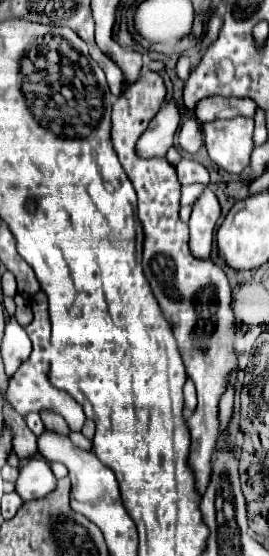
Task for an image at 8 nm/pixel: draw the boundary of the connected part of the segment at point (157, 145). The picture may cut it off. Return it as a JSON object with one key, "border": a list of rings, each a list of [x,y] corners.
{"border":[[[175,102],[163,104],[157,116],[151,120],[149,128],[137,140],[139,158],[165,158],[167,150],[173,146],[173,134],[179,126],[179,108]]]}

